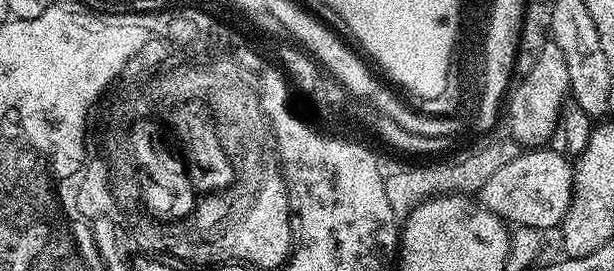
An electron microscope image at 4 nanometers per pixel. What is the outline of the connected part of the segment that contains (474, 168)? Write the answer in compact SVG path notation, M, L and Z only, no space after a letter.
M506 136L500 142L491 142L480 150L464 156L460 162L439 162L436 166L411 166L408 170L399 170L396 174L388 173L384 177L385 196L389 196L389 205L393 207L396 219L406 219L415 211L416 206L428 196L438 196L446 192L482 191L491 176L496 175L511 160L516 160L521 147L514 137Z

